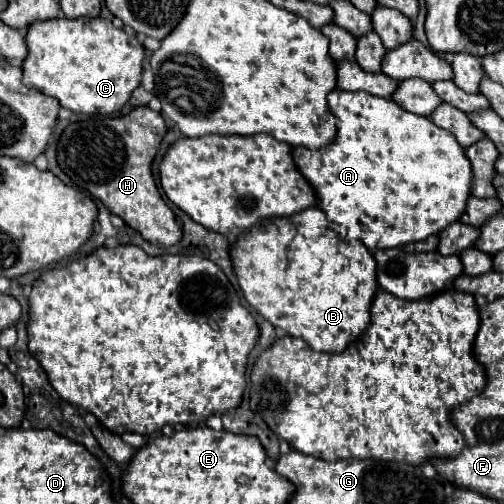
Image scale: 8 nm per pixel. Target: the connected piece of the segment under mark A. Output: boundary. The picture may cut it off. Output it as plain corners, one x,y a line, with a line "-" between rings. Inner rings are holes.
334,88
328,94
328,108
336,116
336,138
328,148
292,148
296,168
314,186
320,200
316,204
326,212
332,228
340,228
352,240
362,240
370,252
398,248
410,242
426,240
460,218
466,208
472,184
470,162
456,144
456,138
432,124
430,118
406,112
390,98
368,92
344,92

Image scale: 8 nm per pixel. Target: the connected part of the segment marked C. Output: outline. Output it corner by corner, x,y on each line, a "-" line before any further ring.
104,18
38,20
26,32
28,54
22,62
22,80
56,98
64,108
82,114
114,114
140,86
144,46
134,34
116,28

